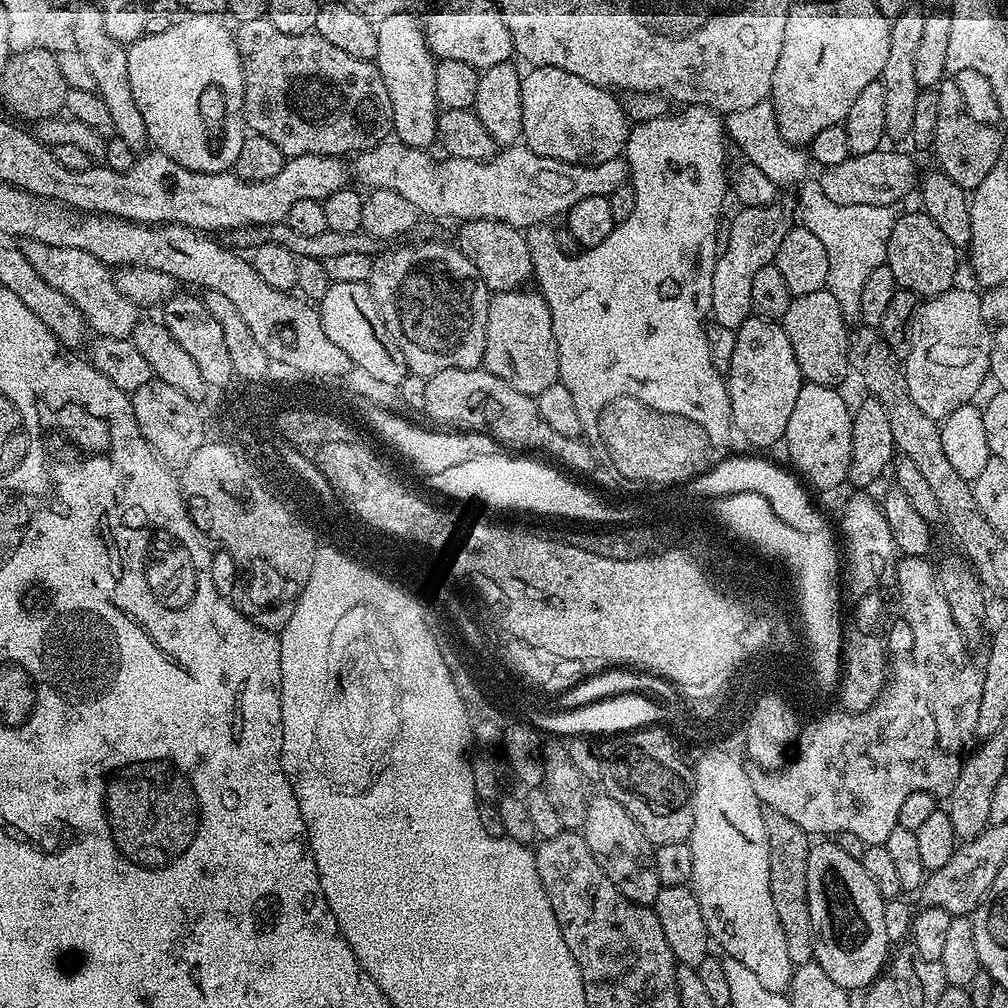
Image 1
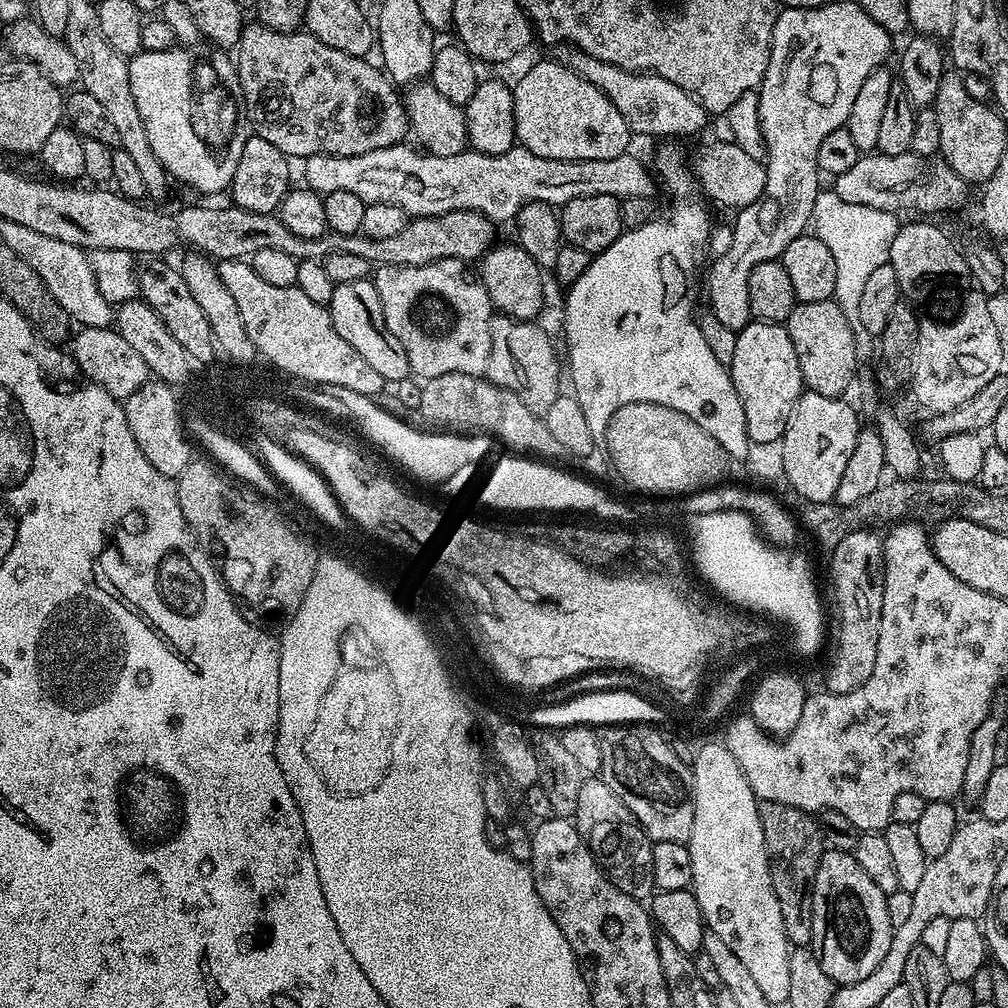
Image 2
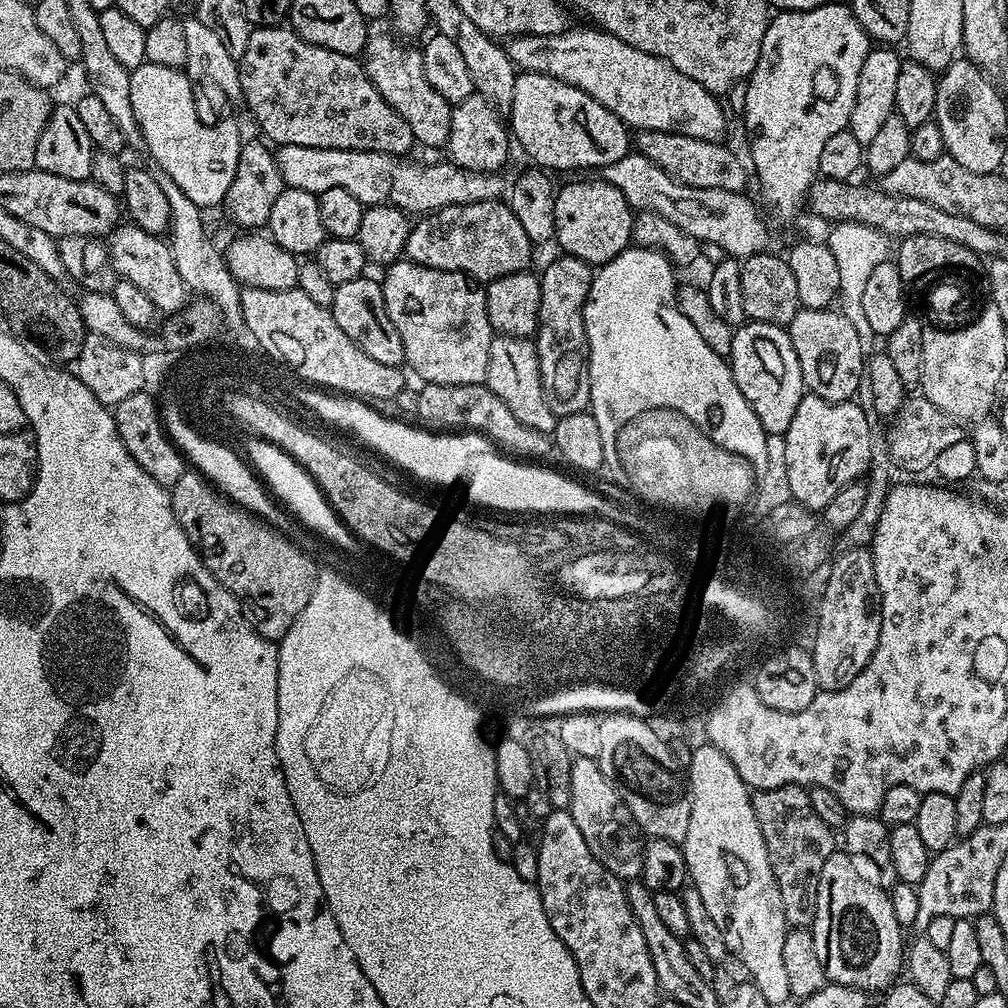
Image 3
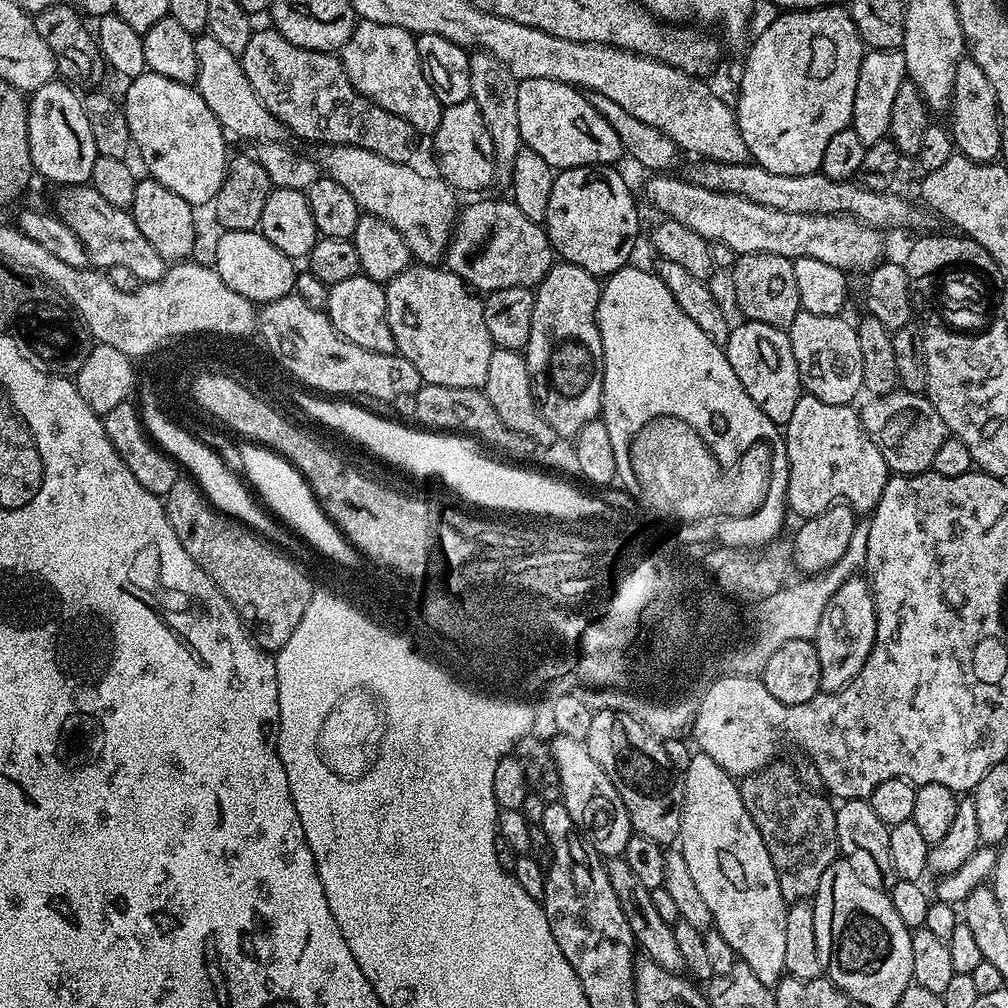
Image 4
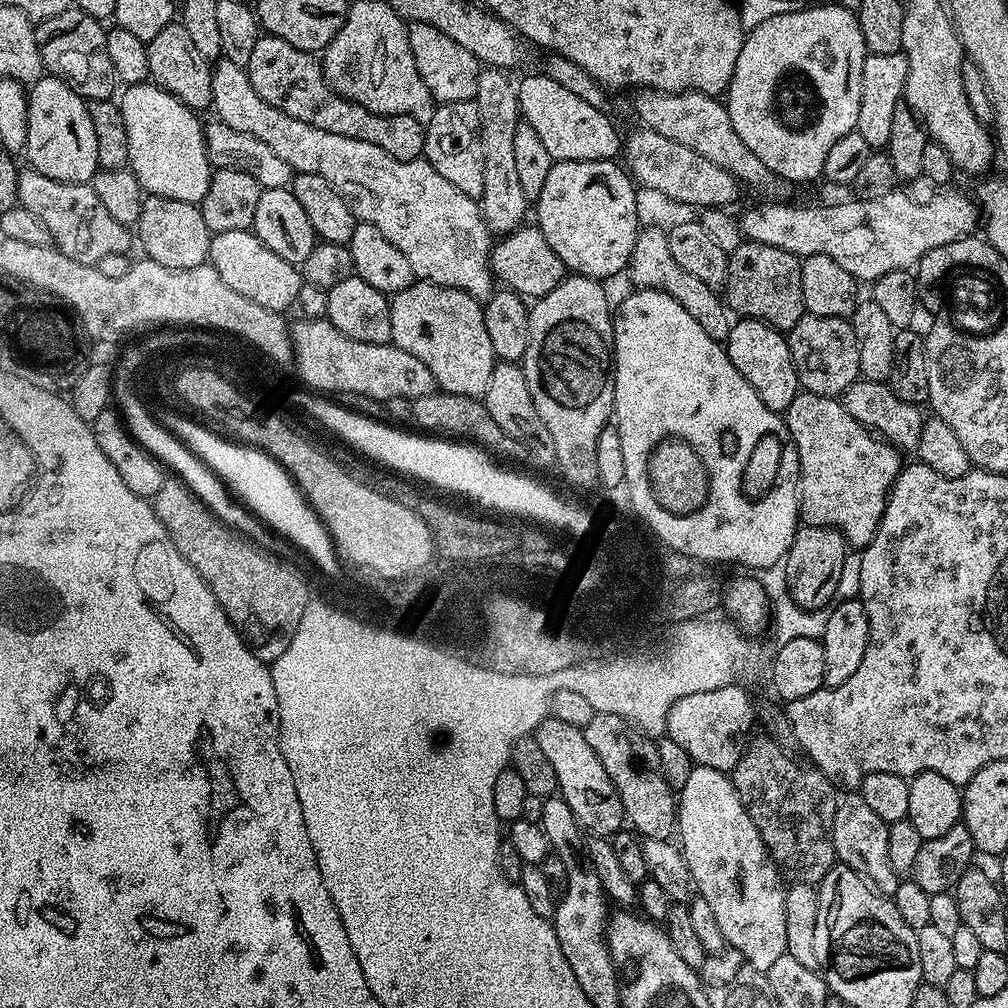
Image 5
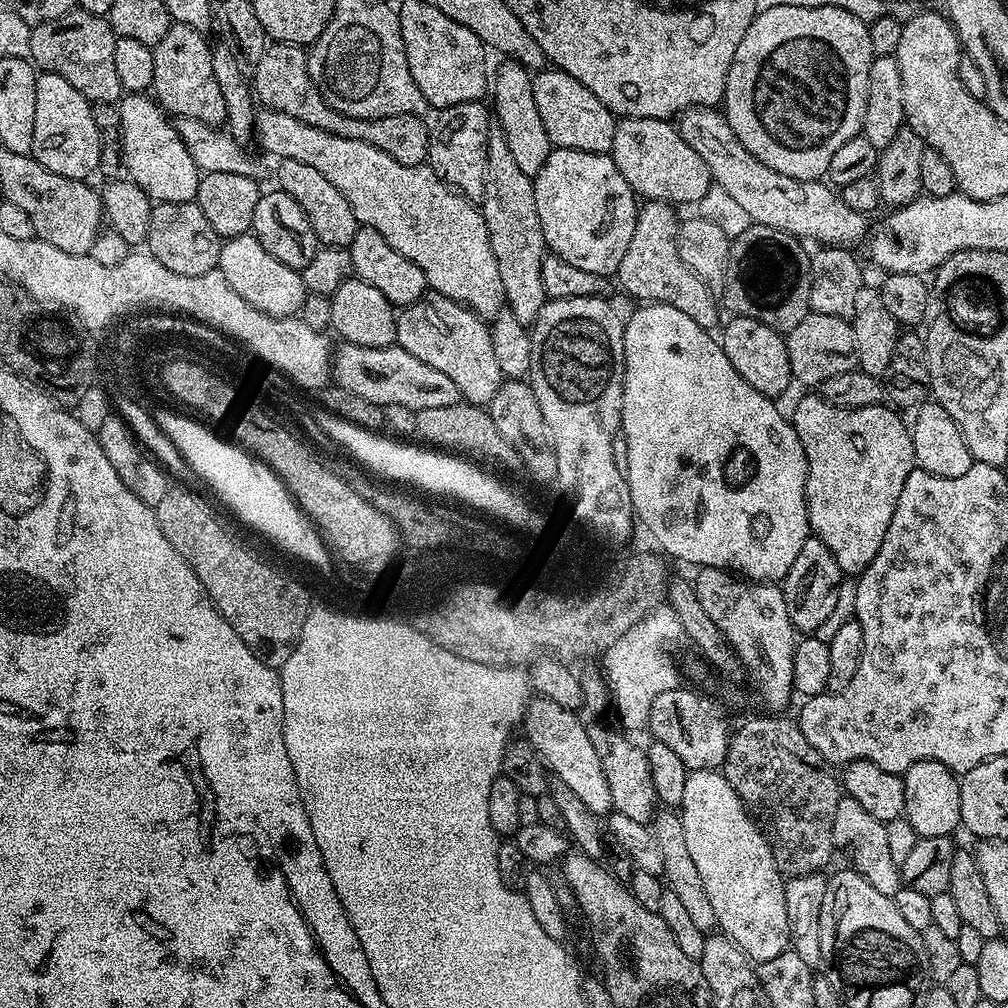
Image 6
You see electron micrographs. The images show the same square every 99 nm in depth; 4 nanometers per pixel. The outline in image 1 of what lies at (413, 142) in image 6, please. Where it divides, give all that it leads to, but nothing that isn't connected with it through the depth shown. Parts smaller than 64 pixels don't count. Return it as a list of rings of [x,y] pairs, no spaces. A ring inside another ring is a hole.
[[[267,18],[243,21],[234,35],[244,75],[244,120],[255,135],[270,138],[284,157],[318,154],[348,158],[377,148],[393,135],[394,106],[373,61],[354,58],[310,32],[282,34]]]

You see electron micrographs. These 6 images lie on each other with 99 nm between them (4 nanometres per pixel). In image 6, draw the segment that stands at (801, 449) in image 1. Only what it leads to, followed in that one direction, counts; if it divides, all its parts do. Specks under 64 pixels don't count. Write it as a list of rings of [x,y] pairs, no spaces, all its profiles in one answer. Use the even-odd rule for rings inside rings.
[[[804,395],[808,396],[802,397],[797,402],[796,409],[790,412],[790,423],[792,429],[798,434],[798,442],[802,442],[802,450],[806,454],[806,462],[808,463],[806,490],[804,491],[804,501],[808,503],[808,527],[811,535],[824,542],[833,552],[843,575],[848,578],[856,578],[870,566],[870,562],[874,562],[878,550],[882,547],[882,538],[886,538],[886,530],[890,530],[890,522],[894,518],[894,506],[898,506],[898,497],[902,495],[902,490],[906,486],[906,478],[910,478],[913,468],[917,467],[912,430],[906,420],[904,424],[903,418],[900,417],[903,415],[895,407],[887,406],[888,408],[884,408],[883,403],[862,406],[861,408],[840,408],[837,404],[828,403],[823,395]]]

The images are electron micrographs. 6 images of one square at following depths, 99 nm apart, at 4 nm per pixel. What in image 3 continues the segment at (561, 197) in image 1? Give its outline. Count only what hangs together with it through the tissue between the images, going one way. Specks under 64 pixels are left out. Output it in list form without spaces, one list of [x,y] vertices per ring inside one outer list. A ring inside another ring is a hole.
[[[281,144],[275,153],[278,174],[282,174],[285,188],[319,194],[322,190],[334,190],[334,186],[342,186],[350,190],[360,204],[395,204],[409,214],[431,214],[446,206],[499,200],[506,192],[506,184],[499,180],[501,177],[497,173],[471,172],[451,162],[428,164],[423,168],[420,164],[411,164],[411,159],[381,152],[293,144]],[[629,154],[618,158],[602,170],[602,179],[610,186],[622,190],[622,198],[636,212],[653,212],[670,218],[674,226],[682,226],[686,234],[701,242],[715,242],[722,246],[732,258],[756,256],[759,252],[769,251],[772,236],[768,224],[760,217],[754,201],[744,192],[731,192],[721,188],[691,188],[679,184],[670,174],[658,170],[650,158],[639,154]]]

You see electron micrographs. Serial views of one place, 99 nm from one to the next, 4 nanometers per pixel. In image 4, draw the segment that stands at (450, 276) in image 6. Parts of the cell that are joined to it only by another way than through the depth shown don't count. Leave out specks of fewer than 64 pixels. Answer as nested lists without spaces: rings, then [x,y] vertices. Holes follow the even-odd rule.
[[[211,34],[196,36],[196,54],[198,74],[194,87],[229,137],[237,136],[240,140],[251,142],[284,142],[289,139],[288,127],[278,122],[278,118],[274,118],[274,114],[262,106],[262,98],[254,94],[254,86],[250,86],[238,56],[230,54],[230,50],[226,50],[226,46],[222,46],[222,42]],[[325,144],[319,149],[318,164],[331,180],[346,186],[361,213],[390,222],[406,242],[413,261],[439,265],[445,259],[452,230],[458,219],[457,193],[439,175],[423,176],[411,163],[390,162],[358,146]]]

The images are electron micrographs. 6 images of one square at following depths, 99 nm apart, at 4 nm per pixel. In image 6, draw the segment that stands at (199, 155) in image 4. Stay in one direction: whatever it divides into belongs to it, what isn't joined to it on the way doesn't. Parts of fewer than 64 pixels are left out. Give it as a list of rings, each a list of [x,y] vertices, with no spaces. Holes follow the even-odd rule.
[[[128,94],[119,101],[120,145],[124,151],[124,164],[131,180],[153,202],[195,201],[198,182],[202,175],[190,158],[190,150],[182,146],[176,125],[155,99],[148,94]]]

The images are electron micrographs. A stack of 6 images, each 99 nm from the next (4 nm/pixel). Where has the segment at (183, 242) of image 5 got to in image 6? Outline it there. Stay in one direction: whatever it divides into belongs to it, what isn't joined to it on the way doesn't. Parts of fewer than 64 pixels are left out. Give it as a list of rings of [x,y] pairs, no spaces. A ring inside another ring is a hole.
[[[193,201],[153,203],[146,251],[149,256],[162,262],[162,266],[166,266],[166,270],[174,270],[174,274],[186,274],[187,276],[217,271],[220,263],[221,243],[222,237],[216,233],[214,226],[210,226],[210,222],[206,222],[206,214],[202,214],[202,210]]]

